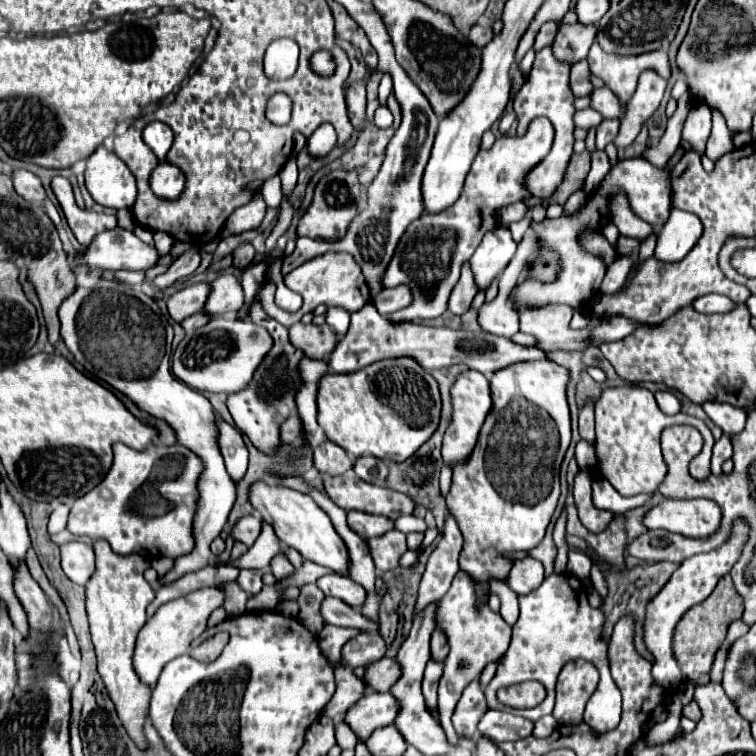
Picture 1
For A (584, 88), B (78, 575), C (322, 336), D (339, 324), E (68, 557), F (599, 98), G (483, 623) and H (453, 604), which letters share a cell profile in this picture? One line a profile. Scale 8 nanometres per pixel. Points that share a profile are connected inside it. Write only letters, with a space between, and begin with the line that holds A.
A
B E
C
D
F
G H

